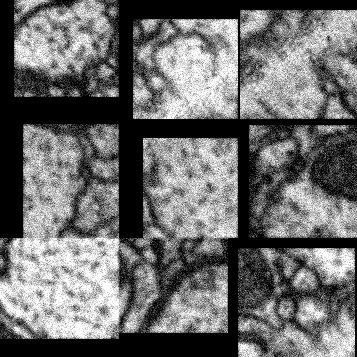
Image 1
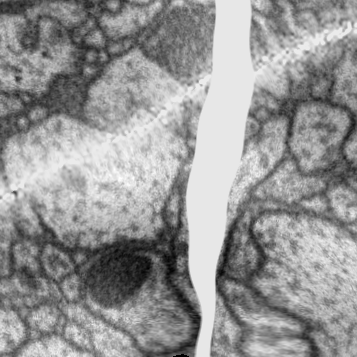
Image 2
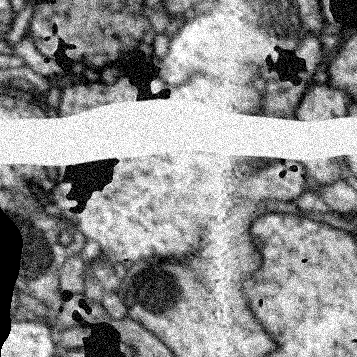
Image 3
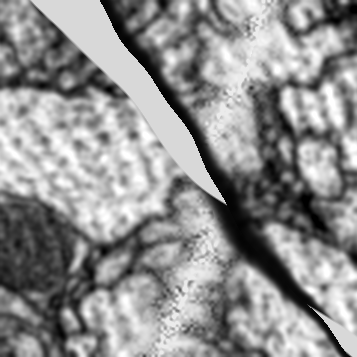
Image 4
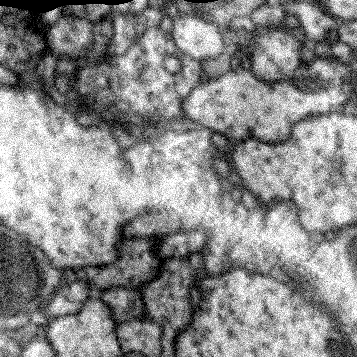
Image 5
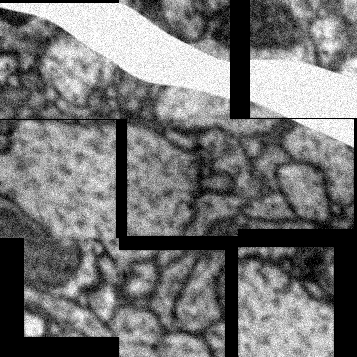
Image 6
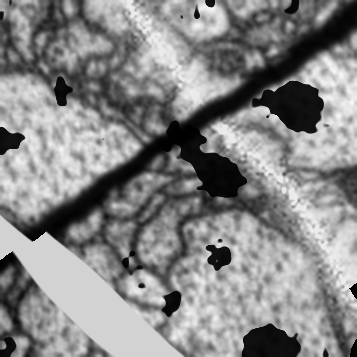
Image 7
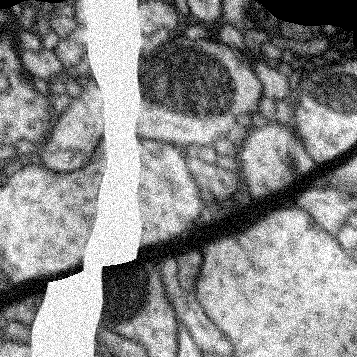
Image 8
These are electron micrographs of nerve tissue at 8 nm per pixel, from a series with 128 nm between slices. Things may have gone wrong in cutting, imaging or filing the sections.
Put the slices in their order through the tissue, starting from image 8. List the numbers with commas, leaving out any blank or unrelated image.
8, 2, 3, 1, 6, 7, 4, 5

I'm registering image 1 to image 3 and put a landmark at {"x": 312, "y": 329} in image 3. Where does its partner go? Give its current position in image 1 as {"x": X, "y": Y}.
{"x": 217, "y": 234}

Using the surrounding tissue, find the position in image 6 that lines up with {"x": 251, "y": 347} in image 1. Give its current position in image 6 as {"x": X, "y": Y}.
{"x": 43, "y": 323}

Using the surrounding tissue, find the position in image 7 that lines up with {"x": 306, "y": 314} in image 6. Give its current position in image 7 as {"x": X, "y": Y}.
{"x": 287, "y": 270}

